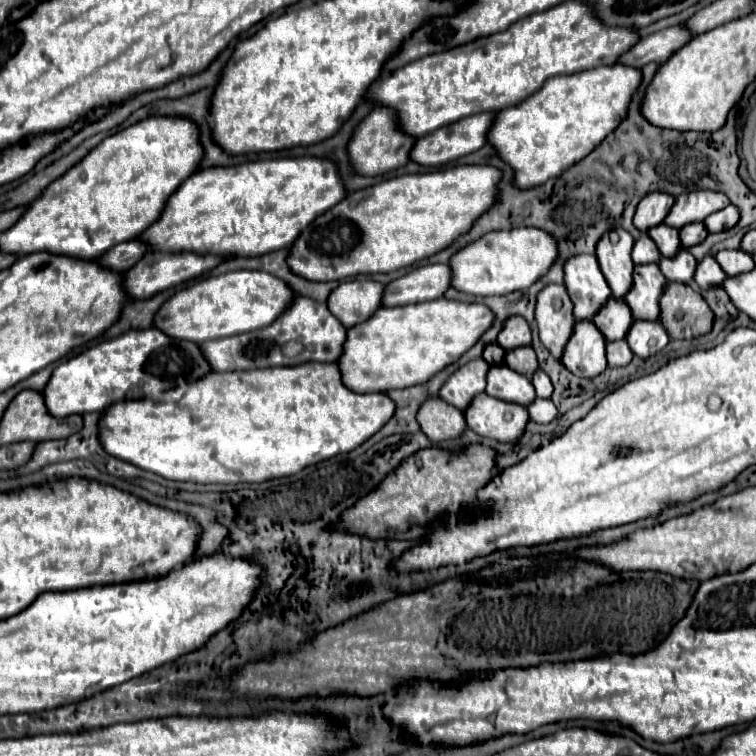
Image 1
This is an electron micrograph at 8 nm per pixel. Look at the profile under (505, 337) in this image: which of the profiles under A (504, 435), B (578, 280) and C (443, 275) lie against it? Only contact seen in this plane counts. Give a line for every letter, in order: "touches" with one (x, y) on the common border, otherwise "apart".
A: apart
B: apart
C: apart

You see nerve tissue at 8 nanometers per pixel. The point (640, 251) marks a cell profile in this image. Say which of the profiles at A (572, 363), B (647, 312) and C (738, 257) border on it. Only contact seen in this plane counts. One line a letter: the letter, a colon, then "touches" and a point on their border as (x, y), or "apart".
A: apart
B: touches (646, 263)
C: apart

